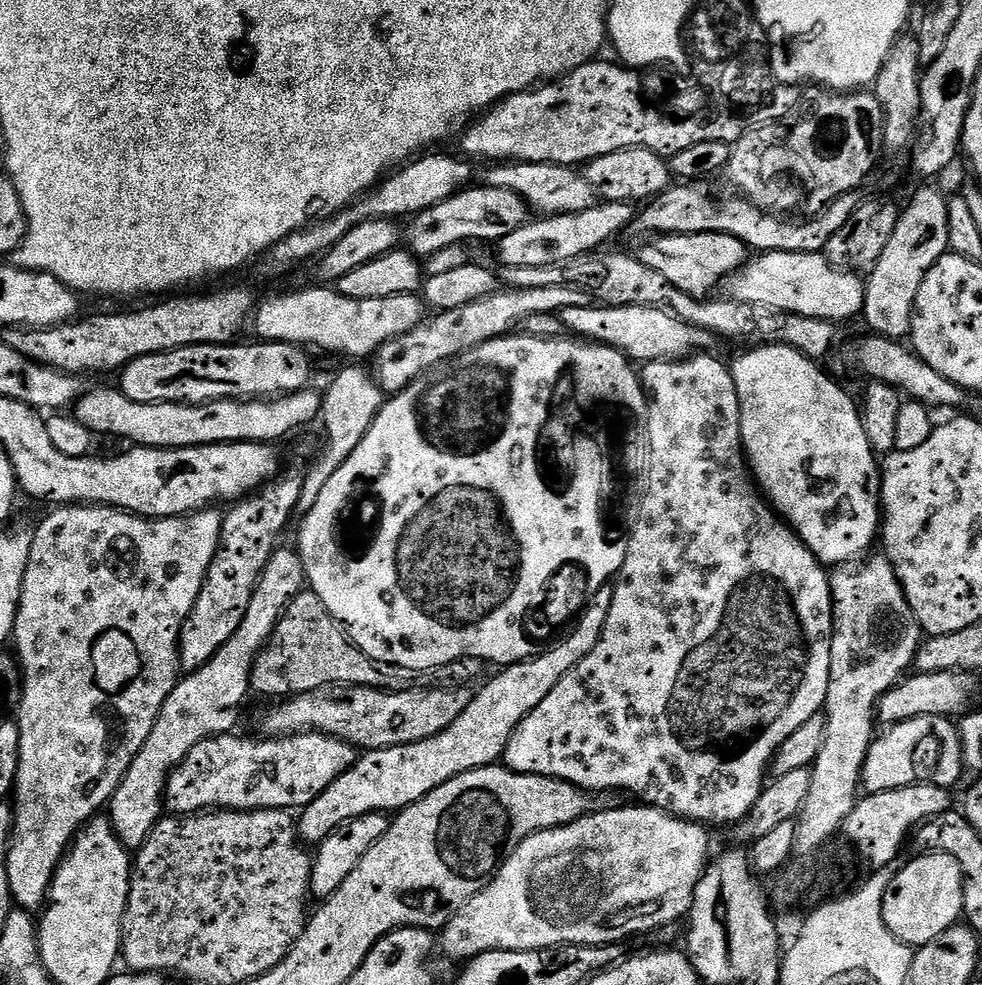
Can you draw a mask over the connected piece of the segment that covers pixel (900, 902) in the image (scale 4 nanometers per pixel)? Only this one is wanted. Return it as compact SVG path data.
M925 851L920 855L924 856L910 861L901 872L893 875L882 902L882 918L890 934L913 950L926 942L934 942L938 934L957 927L964 914L964 875L958 862L954 862L950 854L941 852Z

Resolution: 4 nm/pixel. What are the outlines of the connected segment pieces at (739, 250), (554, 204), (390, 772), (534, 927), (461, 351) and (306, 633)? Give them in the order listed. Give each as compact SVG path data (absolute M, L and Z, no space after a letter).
M698 232L690 235L660 234L651 237L650 242L635 249L635 258L644 266L661 272L676 288L705 299L718 280L727 279L744 266L748 249L740 240L727 232Z
M508 162L492 166L484 176L483 183L490 188L510 189L518 193L533 211L543 215L581 213L592 209L598 202L596 192L575 168L563 164Z
M603 584L590 603L571 625L569 636L564 636L556 645L545 647L544 651L530 660L520 660L499 669L493 680L488 680L475 689L470 706L458 714L442 734L426 738L422 742L410 742L402 746L373 748L357 759L353 768L348 768L322 794L314 798L298 816L298 835L305 845L319 846L342 822L362 818L362 814L383 812L395 814L401 808L408 808L414 802L426 798L430 790L466 774L470 770L495 765L508 749L514 730L562 682L562 678L594 646L606 626L606 614L610 614L612 584Z
M621 806L610 808L606 812L593 812L590 816L583 816L561 828L551 828L545 832L536 832L530 838L526 838L513 850L508 859L500 865L495 876L489 879L488 884L466 906L462 906L459 912L453 916L451 922L439 933L438 944L444 947L444 952L452 960L467 962L472 957L483 952L521 952L522 950L542 950L543 948L556 948L560 944L620 944L627 936L640 936L643 932L652 932L655 928L664 928L675 920L683 921L692 909L692 899L696 883L700 881L700 875L710 863L708 856L708 832L705 825L690 820L681 820L679 816L671 816L661 808L651 806L635 806L627 808Z
M534 286L533 288L514 288L505 287L503 290L497 290L490 293L486 298L478 298L466 306L458 306L454 310L445 312L436 312L432 317L425 319L414 330L402 334L381 345L374 353L376 368L374 367L374 379L385 393L395 394L404 391L405 388L415 385L416 379L423 372L431 370L435 364L440 364L443 360L452 360L455 356L463 357L465 354L476 349L479 344L484 344L488 340L497 340L499 336L509 335L510 326L522 322L526 317L534 314L559 314L566 307L586 307L590 304L590 296L579 288L560 286Z
M305 590L294 596L288 603L288 609L280 616L272 637L268 639L264 649L256 653L256 661L252 664L250 688L253 693L261 692L264 696L276 696L275 698L299 696L301 692L313 692L331 684L352 684L355 688L396 690L401 687L401 684L395 675L399 676L391 667L372 660L361 648L353 644L349 640L347 632L326 610L322 598L318 598L316 593L311 590Z

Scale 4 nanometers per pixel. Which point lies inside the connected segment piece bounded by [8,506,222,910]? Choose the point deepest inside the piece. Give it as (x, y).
(105, 594)

